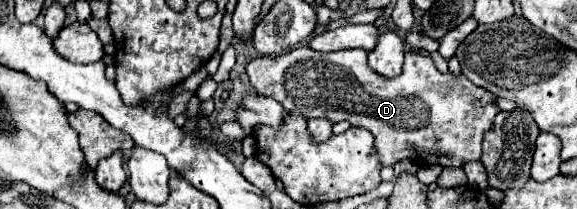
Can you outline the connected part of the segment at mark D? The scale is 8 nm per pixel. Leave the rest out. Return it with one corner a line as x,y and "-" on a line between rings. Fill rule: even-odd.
301,44
279,56
261,56
251,60
247,64
247,76
257,94
277,100
289,114
301,114
307,120
327,118
331,124
347,120
351,126
369,130
375,138
381,166
395,166
399,160
409,158
417,164
459,168
469,160
479,160
483,132
491,128
493,118
499,112
491,92
475,86
465,76
453,76
449,72
441,74
435,68
431,56
421,56
415,52
405,52
403,72
397,78
381,78
369,68
367,52
363,48
323,54

